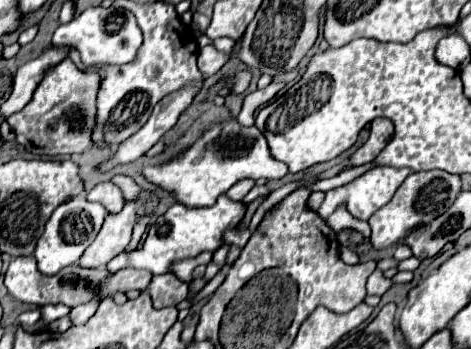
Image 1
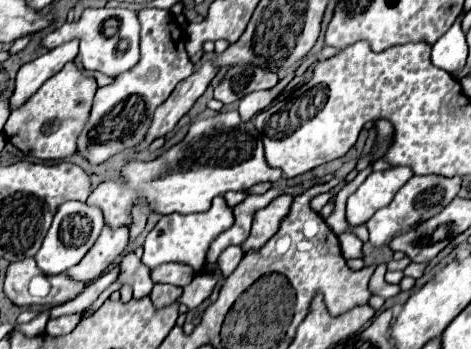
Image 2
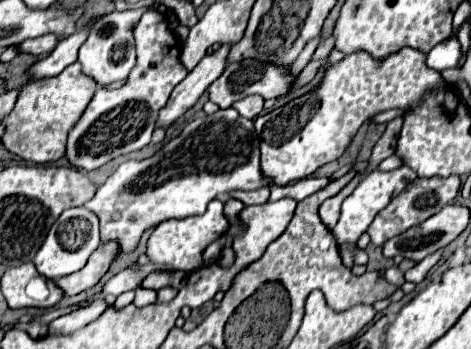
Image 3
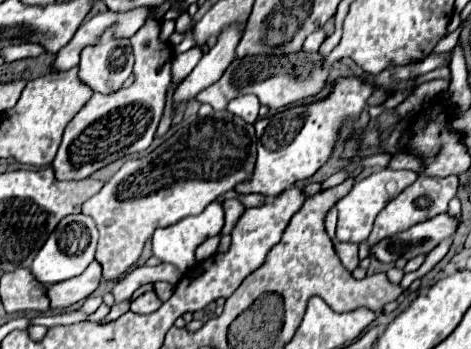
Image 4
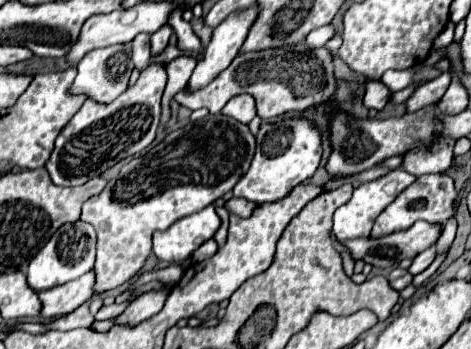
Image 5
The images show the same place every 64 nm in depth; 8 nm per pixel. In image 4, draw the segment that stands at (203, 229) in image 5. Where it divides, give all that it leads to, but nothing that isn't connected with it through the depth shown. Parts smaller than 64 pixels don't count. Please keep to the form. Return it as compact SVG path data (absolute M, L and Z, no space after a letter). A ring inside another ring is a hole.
M212 202L206 206L206 210L198 216L188 216L186 220L180 220L172 226L166 226L166 228L158 228L154 234L152 234L152 254L162 260L162 262L168 262L172 266L176 266L182 274L188 272L194 264L196 264L196 248L210 236L216 236L220 234L224 226L224 212L222 212L222 204L220 202Z

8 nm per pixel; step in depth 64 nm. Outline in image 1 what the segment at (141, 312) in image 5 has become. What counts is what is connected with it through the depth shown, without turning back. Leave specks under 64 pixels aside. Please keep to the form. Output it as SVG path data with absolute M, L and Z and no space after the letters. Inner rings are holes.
M16 256L16 258L12 258L12 262L6 270L4 284L10 292L10 296L20 300L20 302L28 302L28 304L36 304L36 306L58 304L58 302L62 302L66 306L78 306L78 304L86 304L94 298L104 300L108 296L114 296L116 292L126 294L128 290L144 290L148 286L150 278L152 278L152 272L132 270L130 267L122 268L118 272L110 274L106 266L84 268L80 264L70 264L54 276L44 276L38 272L34 256Z

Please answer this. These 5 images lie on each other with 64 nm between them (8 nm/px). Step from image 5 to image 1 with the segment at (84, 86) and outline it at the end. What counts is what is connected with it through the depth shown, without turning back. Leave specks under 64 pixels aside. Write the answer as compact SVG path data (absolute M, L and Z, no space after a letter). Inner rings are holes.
M86 8L78 18L74 18L68 24L62 24L54 36L52 36L52 44L54 46L76 46L80 56L82 56L82 64L84 66L92 66L92 64L124 64L134 60L140 44L142 44L142 32L140 26L134 18L134 14L126 8Z

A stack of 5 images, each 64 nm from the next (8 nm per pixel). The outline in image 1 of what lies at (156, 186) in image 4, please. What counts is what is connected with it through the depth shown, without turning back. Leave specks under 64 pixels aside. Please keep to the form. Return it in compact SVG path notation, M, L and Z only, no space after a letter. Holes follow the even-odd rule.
M236 120L222 122L212 130L204 132L204 136L196 140L196 144L176 160L164 166L144 168L144 174L152 184L160 186L162 190L176 192L176 200L188 206L214 204L220 194L226 194L230 186L242 178L282 178L286 172L288 166L270 154L264 134L256 126L240 126ZM100 182L88 192L90 202L100 202L108 212L120 212L124 204L124 196L114 182Z

